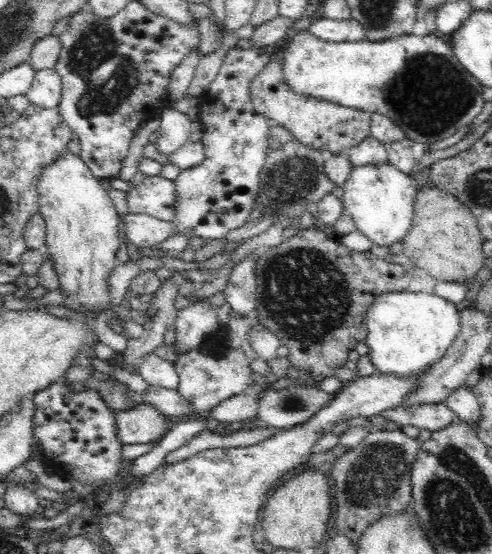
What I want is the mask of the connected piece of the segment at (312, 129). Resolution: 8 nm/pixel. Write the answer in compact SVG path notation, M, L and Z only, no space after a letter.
M271 61L258 75L258 79L254 83L250 83L250 96L252 96L254 111L268 118L271 124L286 127L294 139L308 147L322 151L325 156L347 153L370 136L371 115L368 112L352 109L352 107L338 106L294 92L286 84L282 65L284 63Z

